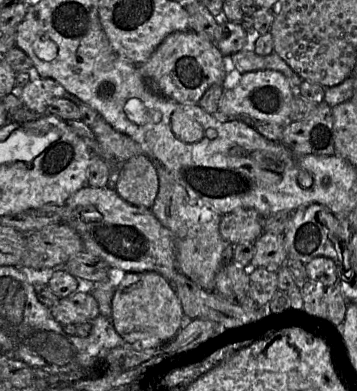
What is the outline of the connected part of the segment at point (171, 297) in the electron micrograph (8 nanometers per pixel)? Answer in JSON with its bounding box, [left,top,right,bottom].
[111,271,185,349]

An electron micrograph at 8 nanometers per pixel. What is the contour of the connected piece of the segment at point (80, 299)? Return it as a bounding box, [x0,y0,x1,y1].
[49,289,102,325]

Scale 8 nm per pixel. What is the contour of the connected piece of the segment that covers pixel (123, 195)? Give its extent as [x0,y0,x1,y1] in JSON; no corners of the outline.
[111,157,160,212]

